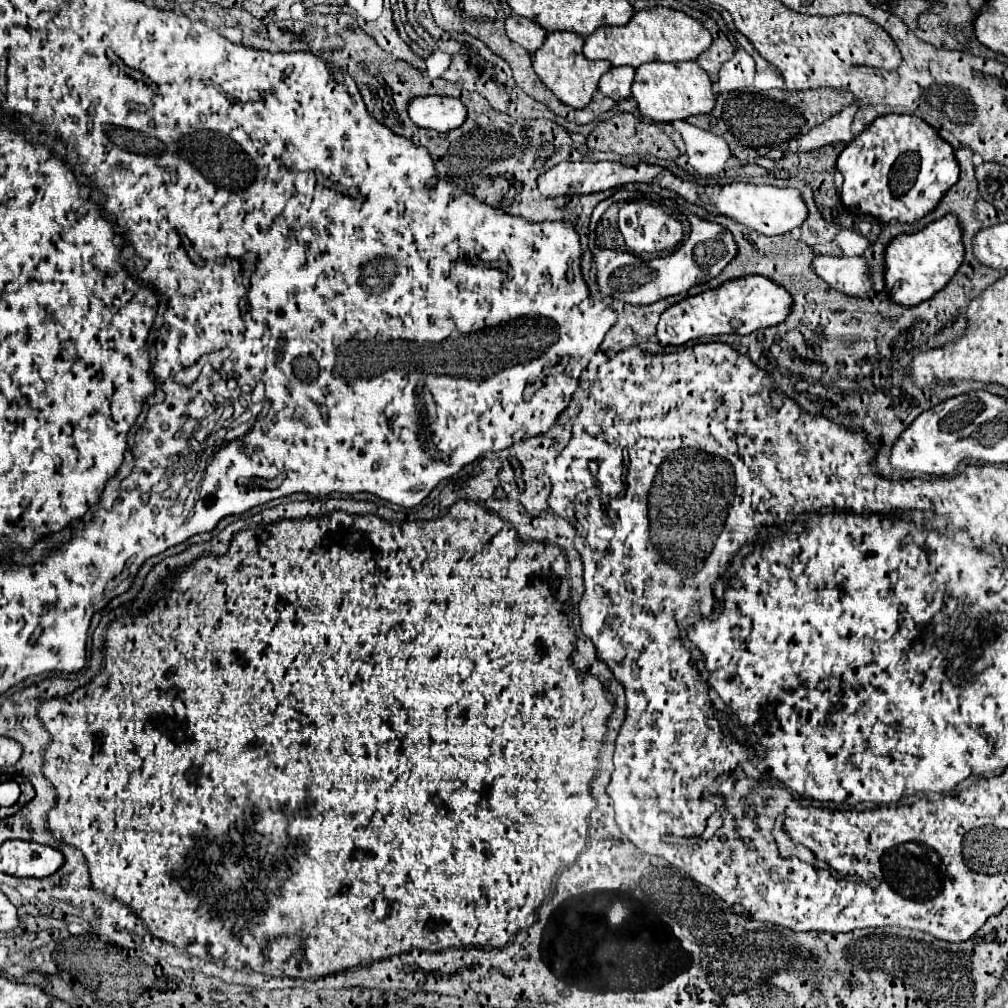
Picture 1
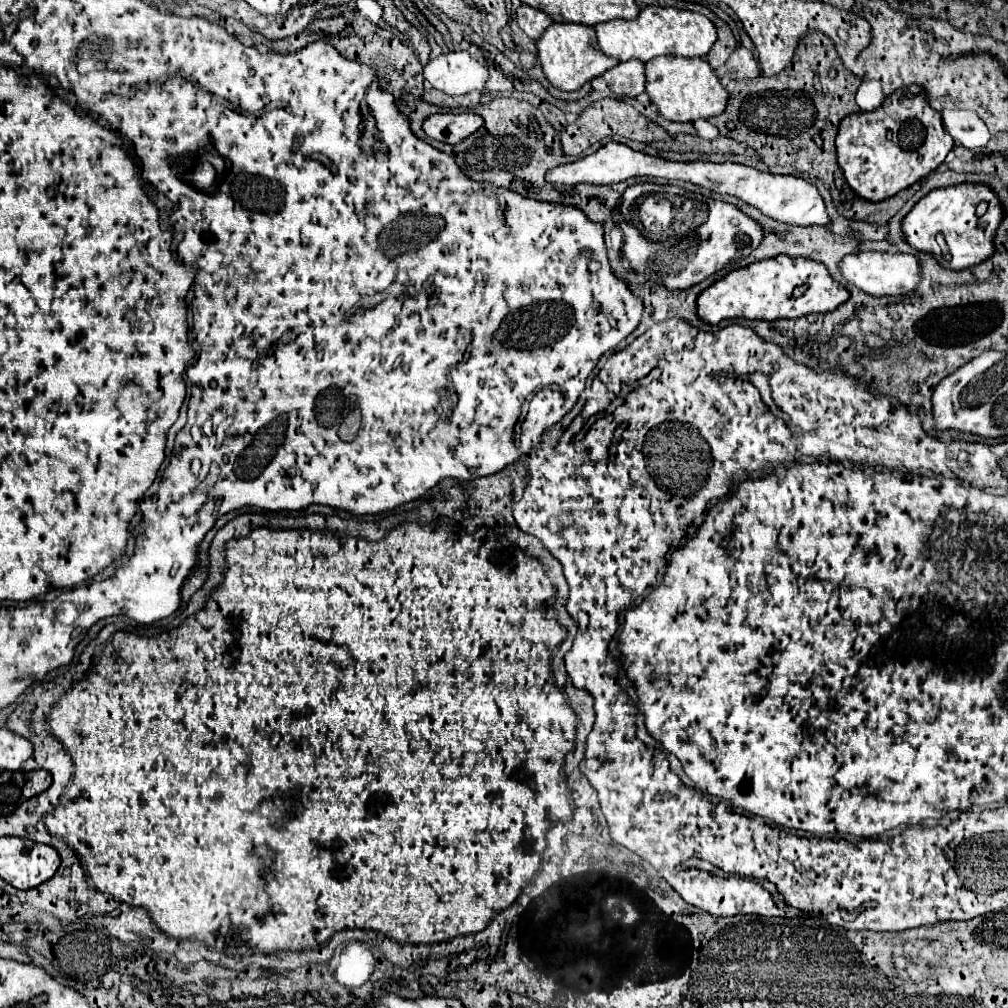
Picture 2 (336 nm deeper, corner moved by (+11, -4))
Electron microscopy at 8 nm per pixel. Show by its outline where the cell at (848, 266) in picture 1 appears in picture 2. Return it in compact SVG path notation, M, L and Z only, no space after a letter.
M853 252L839 262L843 278L857 286L861 292L881 296L901 296L919 284L919 264L913 254L887 254L887 252Z

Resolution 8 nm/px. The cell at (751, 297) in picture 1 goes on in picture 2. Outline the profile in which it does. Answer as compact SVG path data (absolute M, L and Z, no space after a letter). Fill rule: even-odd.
M775 256L769 260L755 262L747 268L731 270L727 276L715 280L697 298L697 316L705 324L719 324L729 318L747 320L779 320L779 318L801 318L813 312L831 312L849 298L849 292L839 286L827 272L827 268L809 258ZM805 284L807 290L799 298L791 298L797 286Z

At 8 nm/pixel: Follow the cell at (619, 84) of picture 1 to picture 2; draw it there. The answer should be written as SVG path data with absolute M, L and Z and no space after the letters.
M639 60L619 62L615 68L607 70L603 78L609 90L621 98L635 98L645 90L645 68Z

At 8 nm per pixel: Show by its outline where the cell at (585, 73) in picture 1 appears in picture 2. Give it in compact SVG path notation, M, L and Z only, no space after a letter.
M553 22L545 30L545 34L539 38L537 50L539 50L539 62L541 62L545 78L555 88L565 90L565 92L575 92L585 82L591 82L593 78L601 76L609 68L617 66L615 58L607 58L599 50L597 38L595 38L595 30L591 26L583 26L583 24L561 24L561 22Z

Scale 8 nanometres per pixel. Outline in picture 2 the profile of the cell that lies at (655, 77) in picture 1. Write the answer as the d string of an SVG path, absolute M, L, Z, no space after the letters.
M657 56L645 62L645 92L659 114L673 122L695 122L699 118L719 116L727 104L727 90L721 86L717 74L711 70L705 58L683 56Z

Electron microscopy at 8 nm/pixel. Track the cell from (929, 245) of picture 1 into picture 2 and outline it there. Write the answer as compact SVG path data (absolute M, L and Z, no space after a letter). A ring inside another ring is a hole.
M959 184L959 186L933 190L925 198L921 198L909 210L909 214L901 220L901 230L903 230L905 242L911 248L915 248L919 252L929 252L933 256L939 256L935 234L941 232L945 236L945 244L947 244L947 250L951 256L947 270L963 270L963 268L975 266L975 264L983 262L983 258L991 256L991 238L993 238L1001 218L1003 218L1003 210L1001 210L995 194L991 194L991 188L981 186L981 184ZM981 200L985 200L989 204L989 208L983 216L977 216L975 208Z

